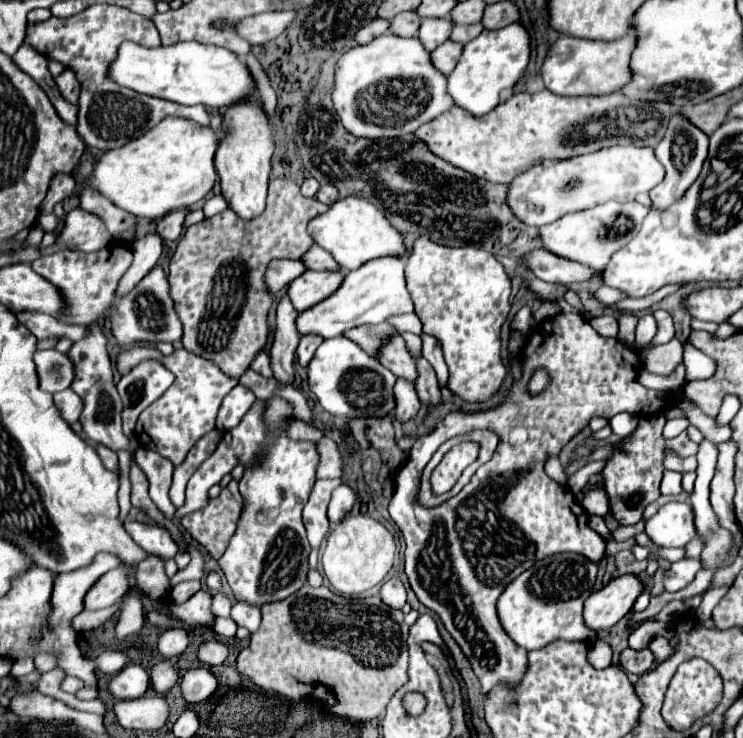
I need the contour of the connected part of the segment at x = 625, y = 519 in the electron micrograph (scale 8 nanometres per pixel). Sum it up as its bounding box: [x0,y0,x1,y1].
[602,414,698,526]

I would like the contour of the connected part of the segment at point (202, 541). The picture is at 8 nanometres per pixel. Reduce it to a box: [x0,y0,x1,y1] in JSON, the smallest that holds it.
[180,480,242,560]

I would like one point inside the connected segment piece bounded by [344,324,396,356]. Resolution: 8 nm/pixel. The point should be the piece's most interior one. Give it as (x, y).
(368, 338)

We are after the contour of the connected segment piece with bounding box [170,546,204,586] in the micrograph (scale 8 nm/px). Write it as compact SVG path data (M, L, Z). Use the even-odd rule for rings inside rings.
M190 546L190 556L192 556L192 562L184 570L178 570L170 578L172 586L176 586L176 584L180 584L184 580L202 580L204 578L204 558L202 558L202 554L194 546Z

